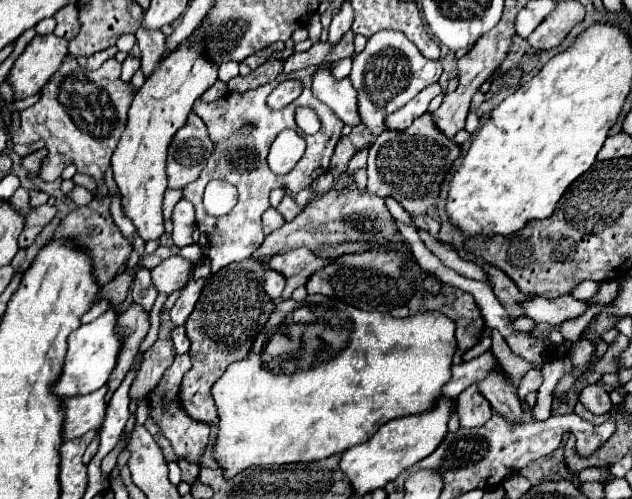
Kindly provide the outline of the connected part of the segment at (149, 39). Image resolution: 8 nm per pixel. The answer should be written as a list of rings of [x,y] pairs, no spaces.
[[[140,26],[136,40],[142,50],[142,72],[148,78],[158,66],[160,54],[164,52],[164,34],[160,30],[144,30],[144,26]]]

